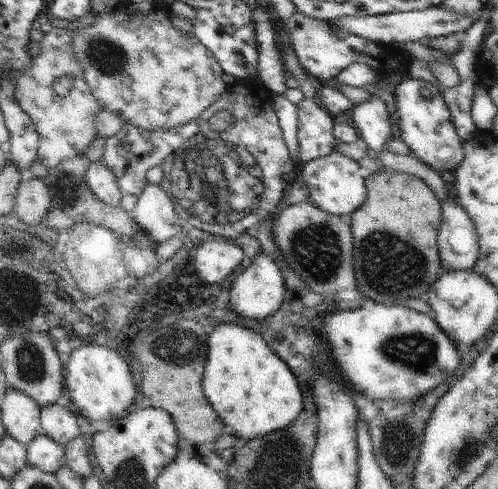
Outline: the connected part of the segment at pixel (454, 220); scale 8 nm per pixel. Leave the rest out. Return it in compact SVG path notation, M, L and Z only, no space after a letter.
M455 200L442 206L442 224L437 238L442 272L472 269L479 252L479 236L470 215Z

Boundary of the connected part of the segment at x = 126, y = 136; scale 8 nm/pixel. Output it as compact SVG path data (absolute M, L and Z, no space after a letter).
M198 119L186 124L171 128L170 130L144 130L130 123L125 123L118 134L114 134L106 141L104 156L101 160L114 172L116 182L120 186L121 192L140 196L146 188L146 172L154 166L160 166L173 152L178 150L184 142L190 140L198 134L200 126Z

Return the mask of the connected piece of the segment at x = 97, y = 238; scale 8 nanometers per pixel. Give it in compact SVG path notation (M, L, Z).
M78 222L68 231L68 242L62 256L70 272L74 272L74 280L78 290L88 296L98 296L116 286L116 282L128 272L124 266L122 250L125 245L109 228L88 222Z

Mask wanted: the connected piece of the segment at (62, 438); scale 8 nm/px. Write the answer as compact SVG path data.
M57 403L41 409L40 424L42 433L63 447L81 434L74 414L68 407Z

